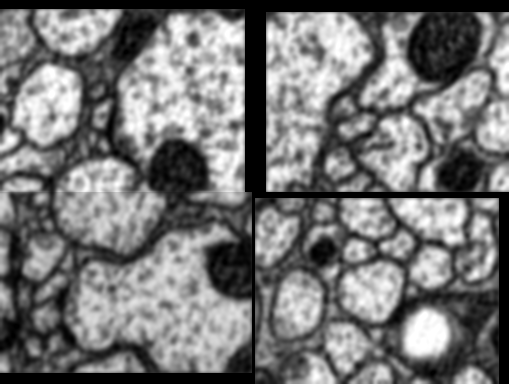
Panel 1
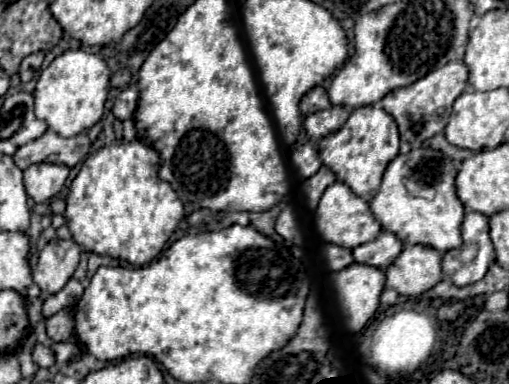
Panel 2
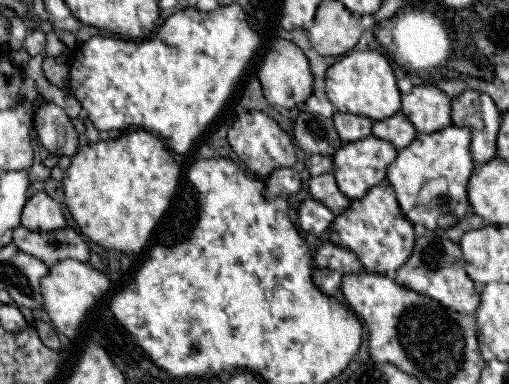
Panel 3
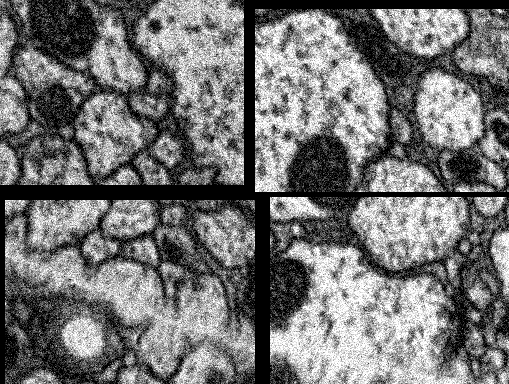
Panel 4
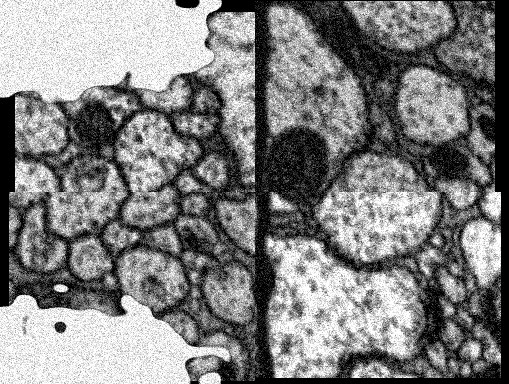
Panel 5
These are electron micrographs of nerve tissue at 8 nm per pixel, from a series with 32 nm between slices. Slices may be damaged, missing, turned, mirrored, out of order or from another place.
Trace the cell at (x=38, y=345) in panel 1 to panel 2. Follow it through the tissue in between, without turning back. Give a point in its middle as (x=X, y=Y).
(x=42, y=357)

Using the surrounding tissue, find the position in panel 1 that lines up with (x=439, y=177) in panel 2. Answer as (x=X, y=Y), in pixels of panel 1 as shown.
(x=469, y=181)

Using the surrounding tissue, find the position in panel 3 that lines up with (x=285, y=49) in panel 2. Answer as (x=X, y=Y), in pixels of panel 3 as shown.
(x=304, y=335)

